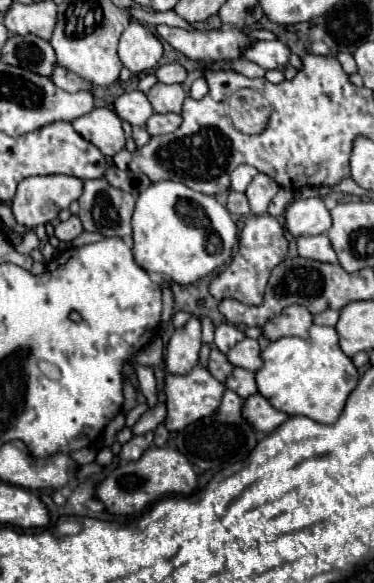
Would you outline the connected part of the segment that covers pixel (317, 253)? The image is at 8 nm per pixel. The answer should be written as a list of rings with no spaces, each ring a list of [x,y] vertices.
[[[325,234],[319,236],[309,236],[309,238],[297,238],[297,246],[299,246],[299,254],[317,262],[337,262],[335,250],[329,242],[329,238]]]

